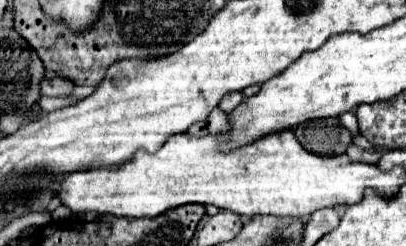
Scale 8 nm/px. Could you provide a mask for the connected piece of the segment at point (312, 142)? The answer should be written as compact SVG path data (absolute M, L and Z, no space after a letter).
M314 119L294 129L296 139L310 153L330 157L342 155L352 143L352 133L340 125L338 119Z

